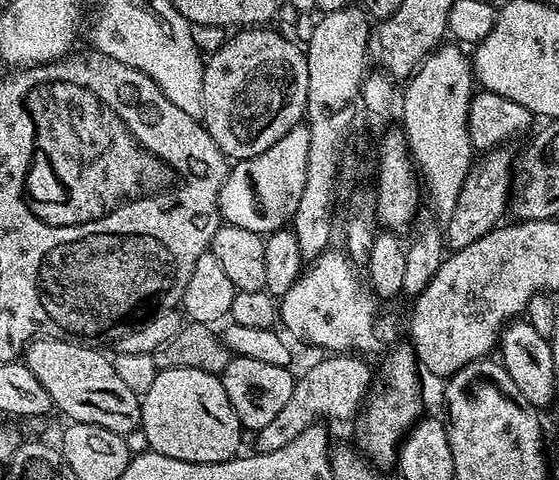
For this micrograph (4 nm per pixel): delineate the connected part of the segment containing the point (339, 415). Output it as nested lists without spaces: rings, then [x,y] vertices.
[[[326,355],[323,361],[318,361],[315,363],[314,366],[311,367],[310,370],[307,371],[303,377],[299,376],[297,380],[294,382],[294,386],[292,387],[292,399],[288,399],[288,403],[284,403],[284,408],[272,418],[269,423],[266,424],[262,429],[257,430],[256,436],[258,437],[254,441],[253,448],[257,450],[259,453],[271,453],[272,451],[280,451],[280,447],[288,447],[288,443],[292,443],[292,439],[296,439],[296,435],[300,435],[301,433],[306,430],[310,425],[315,424],[319,419],[326,419],[322,417],[331,417],[334,421],[346,421],[349,419],[350,416],[353,418],[355,414],[361,410],[368,394],[371,392],[372,389],[372,369],[370,373],[370,365],[366,361],[361,361],[363,359],[361,356],[358,355]]]

